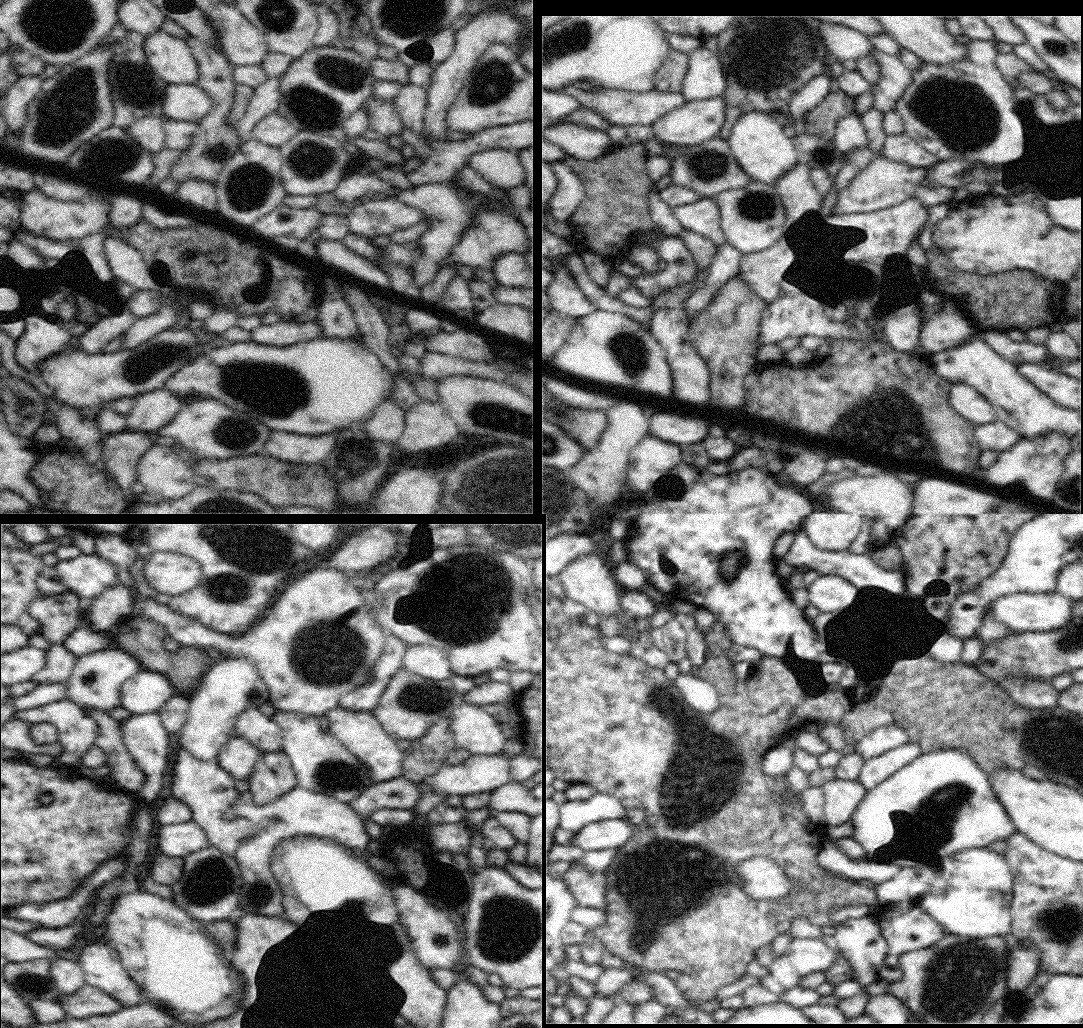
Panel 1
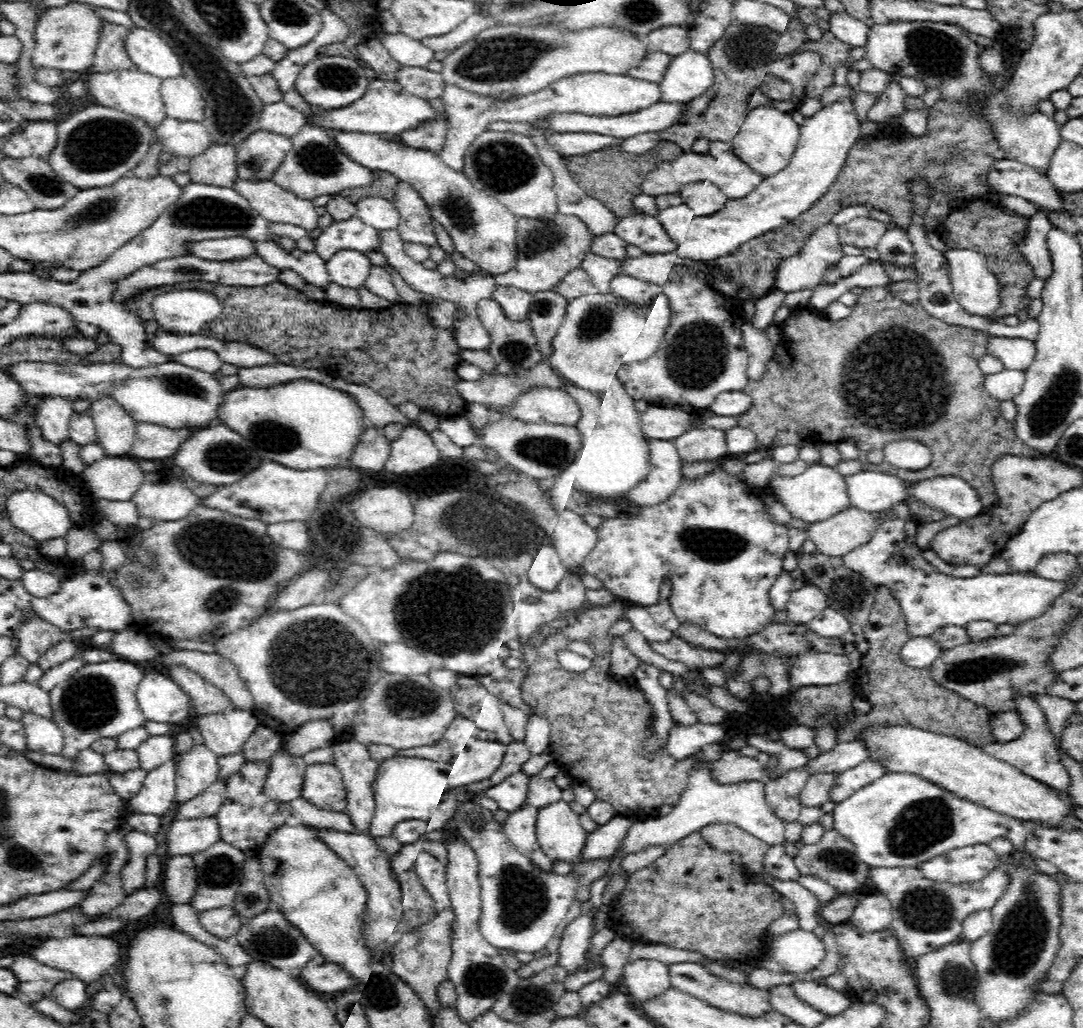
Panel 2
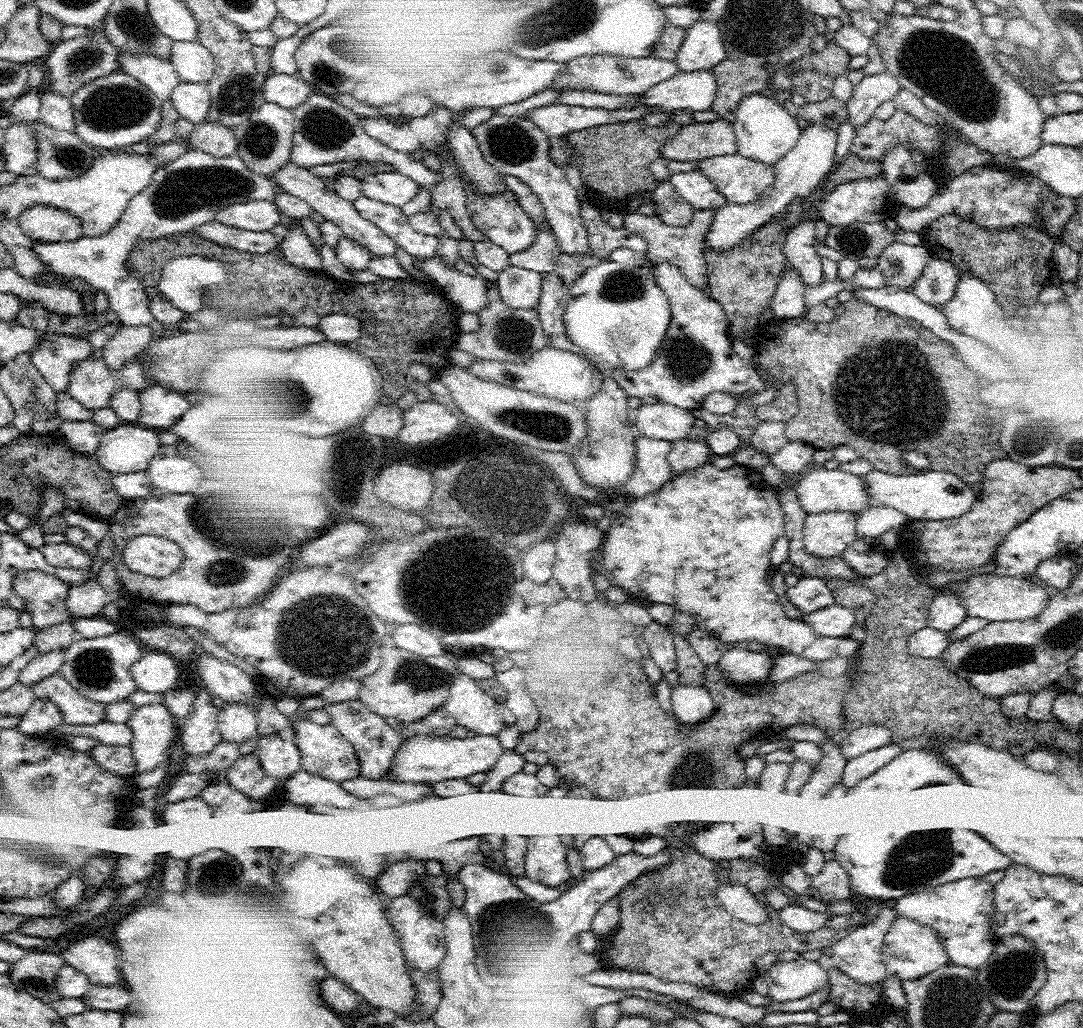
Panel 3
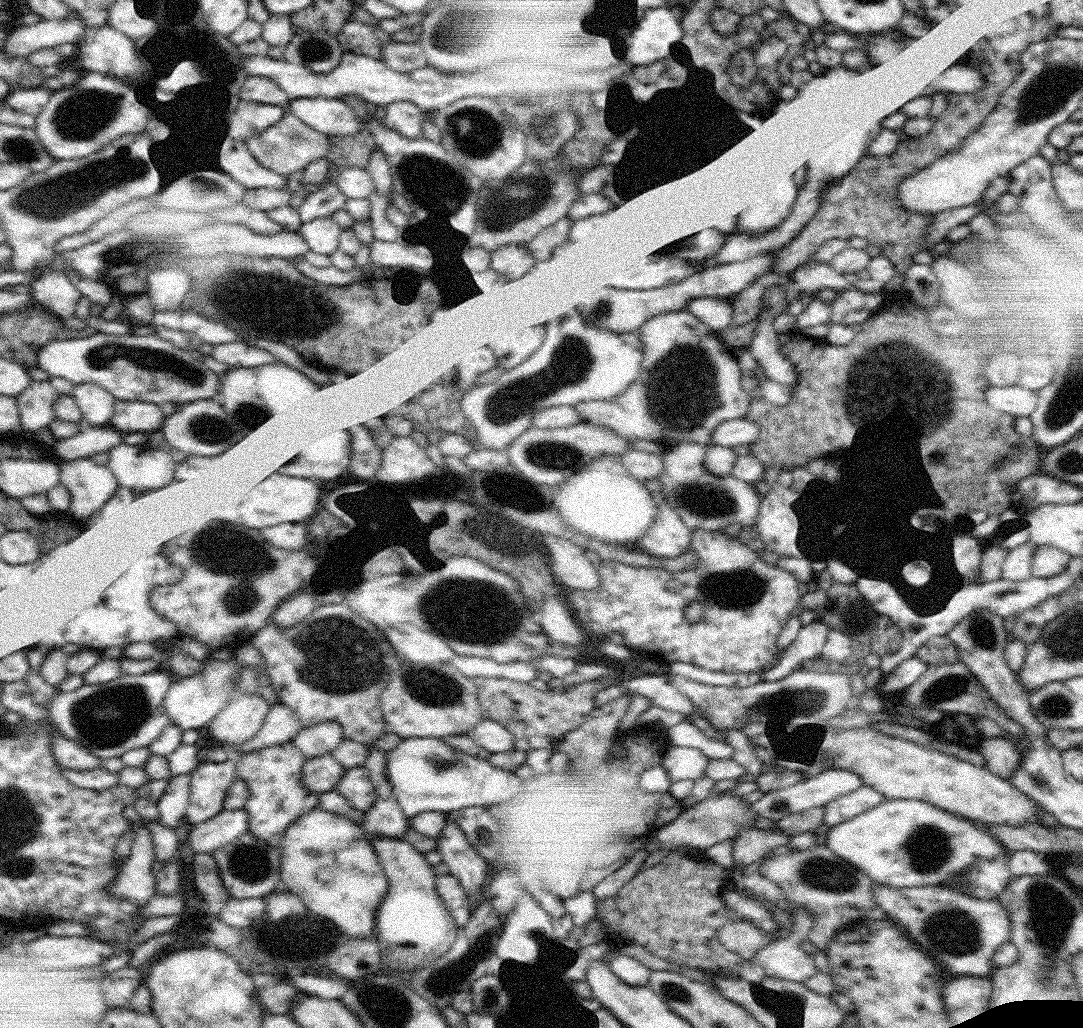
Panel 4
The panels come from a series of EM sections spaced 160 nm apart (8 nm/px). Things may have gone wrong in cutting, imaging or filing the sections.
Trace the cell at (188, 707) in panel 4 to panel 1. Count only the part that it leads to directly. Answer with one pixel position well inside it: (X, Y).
(144, 693)

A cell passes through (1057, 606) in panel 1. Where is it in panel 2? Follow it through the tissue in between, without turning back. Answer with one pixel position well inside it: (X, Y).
(930, 600)

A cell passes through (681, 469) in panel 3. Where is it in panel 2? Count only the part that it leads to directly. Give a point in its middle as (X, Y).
(700, 445)

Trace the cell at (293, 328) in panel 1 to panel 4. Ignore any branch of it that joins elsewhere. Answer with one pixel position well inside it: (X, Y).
(241, 355)

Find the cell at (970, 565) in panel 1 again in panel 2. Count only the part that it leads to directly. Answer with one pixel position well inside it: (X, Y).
(1022, 485)

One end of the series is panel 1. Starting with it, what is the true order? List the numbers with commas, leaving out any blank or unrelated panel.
1, 3, 2, 4

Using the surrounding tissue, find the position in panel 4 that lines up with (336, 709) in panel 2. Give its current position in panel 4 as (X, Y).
(358, 701)

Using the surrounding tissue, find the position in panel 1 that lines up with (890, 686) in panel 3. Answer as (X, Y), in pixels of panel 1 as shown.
(898, 693)

